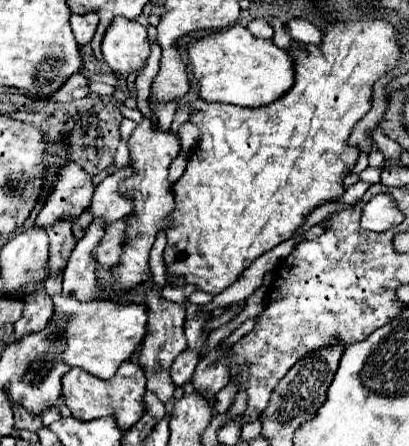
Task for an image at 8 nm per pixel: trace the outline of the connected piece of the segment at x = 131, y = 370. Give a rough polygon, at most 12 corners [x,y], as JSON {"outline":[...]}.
{"outline":[[122,362],[114,378],[76,368],[62,378],[74,418],[114,416],[120,430],[142,418],[146,376]]}

